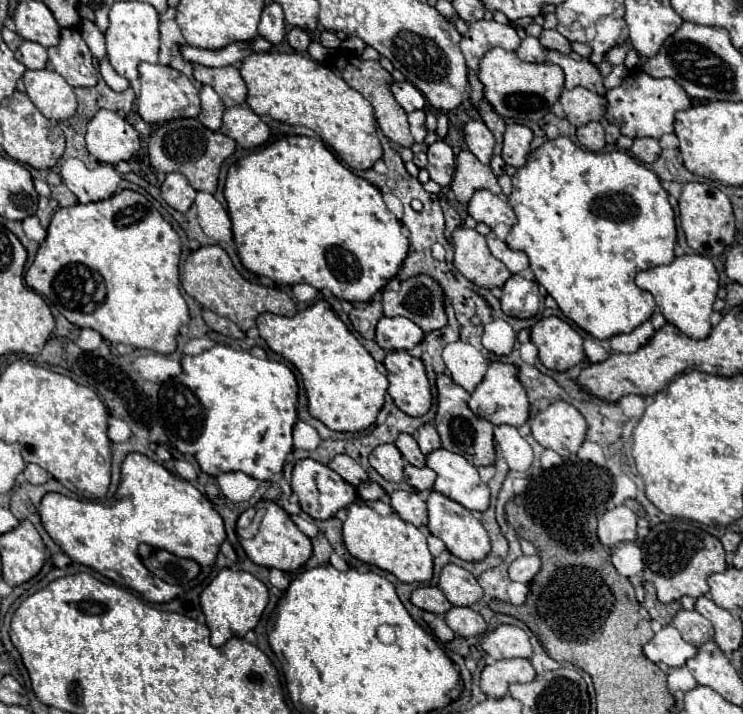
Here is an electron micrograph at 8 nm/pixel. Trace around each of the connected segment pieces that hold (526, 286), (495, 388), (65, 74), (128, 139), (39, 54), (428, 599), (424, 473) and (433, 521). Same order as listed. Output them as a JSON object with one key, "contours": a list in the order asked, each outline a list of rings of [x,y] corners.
{"contours":[[[[511,275],[507,279],[507,283],[503,285],[503,297],[501,297],[501,309],[505,315],[509,317],[533,317],[535,311],[527,311],[527,297],[529,293],[537,295],[537,283],[535,281],[527,281],[519,275]]],[[[491,361],[483,381],[475,387],[475,391],[469,399],[469,409],[475,415],[491,421],[493,425],[513,425],[513,427],[523,425],[529,419],[529,399],[527,399],[527,393],[523,389],[517,373],[519,373],[519,369],[511,363]]],[[[61,29],[59,45],[49,47],[49,61],[71,87],[93,87],[97,83],[93,55],[77,29]]],[[[99,109],[87,125],[87,151],[101,163],[127,161],[139,147],[139,133],[117,113]]],[[[23,41],[15,51],[15,59],[21,61],[27,69],[45,69],[47,49],[35,41]]],[[[417,587],[411,593],[411,603],[423,611],[431,613],[447,613],[451,609],[451,603],[445,599],[443,591],[439,587]]],[[[405,465],[405,481],[415,487],[417,491],[429,491],[435,483],[435,471],[429,467],[413,467],[413,465]]],[[[431,491],[429,493],[429,499],[427,499],[427,509],[429,509],[429,531],[443,539],[443,543],[447,545],[447,549],[463,559],[463,561],[483,561],[487,557],[487,553],[491,551],[491,541],[489,541],[489,535],[485,531],[485,527],[481,525],[479,519],[473,517],[473,513],[469,509],[465,509],[463,505],[459,505],[457,501],[437,493],[437,491]]]]}

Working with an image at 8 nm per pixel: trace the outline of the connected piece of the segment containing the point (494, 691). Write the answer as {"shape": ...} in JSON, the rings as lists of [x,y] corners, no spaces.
{"shape":[[[503,659],[487,665],[481,671],[481,691],[489,697],[507,695],[511,683],[527,683],[535,679],[535,669],[529,659]]]}

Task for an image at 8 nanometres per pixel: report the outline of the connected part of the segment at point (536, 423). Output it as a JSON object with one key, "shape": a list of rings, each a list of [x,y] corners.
{"shape":[[[553,401],[545,411],[539,411],[531,423],[535,441],[559,455],[577,453],[585,441],[587,423],[583,415],[567,401]]]}

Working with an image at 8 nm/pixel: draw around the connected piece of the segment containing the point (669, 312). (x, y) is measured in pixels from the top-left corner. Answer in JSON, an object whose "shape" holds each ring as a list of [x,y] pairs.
{"shape":[[[697,253],[677,257],[669,265],[641,271],[635,277],[637,287],[649,291],[655,297],[655,303],[661,309],[663,317],[691,339],[705,339],[711,333],[711,313],[719,289],[717,281],[719,275],[715,271],[715,265]]]}

